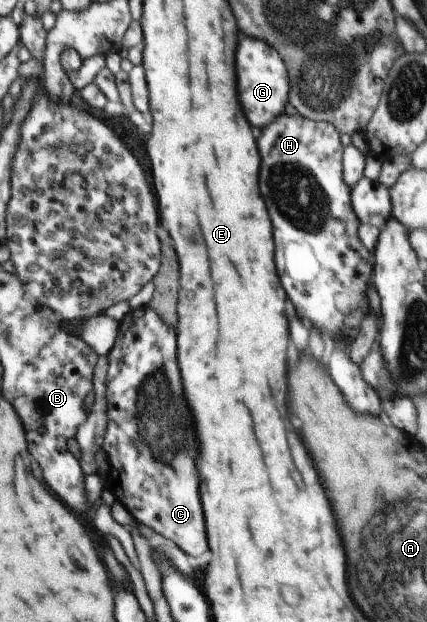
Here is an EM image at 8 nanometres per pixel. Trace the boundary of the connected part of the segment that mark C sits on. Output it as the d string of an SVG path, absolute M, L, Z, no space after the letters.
M148 306L131 310L119 321L119 335L113 349L106 355L109 369L105 385L109 405L102 449L107 453L110 470L104 487L111 491L116 501L126 507L135 522L143 523L159 537L170 539L179 549L195 558L209 549L199 497L199 475L195 465L195 457L199 455L199 441L191 409L187 405L183 379L177 367L175 333L173 329L165 331L163 320L157 311Z

